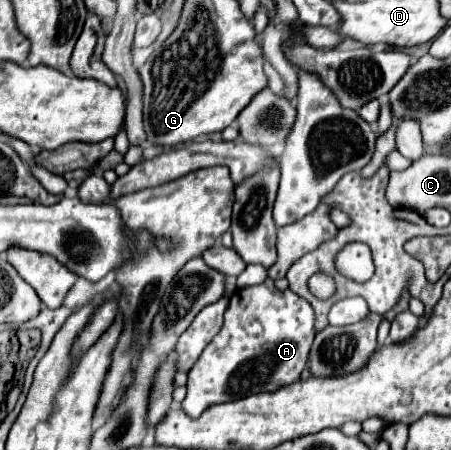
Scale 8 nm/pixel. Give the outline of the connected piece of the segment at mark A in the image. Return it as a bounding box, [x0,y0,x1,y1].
[181,279,315,417]

